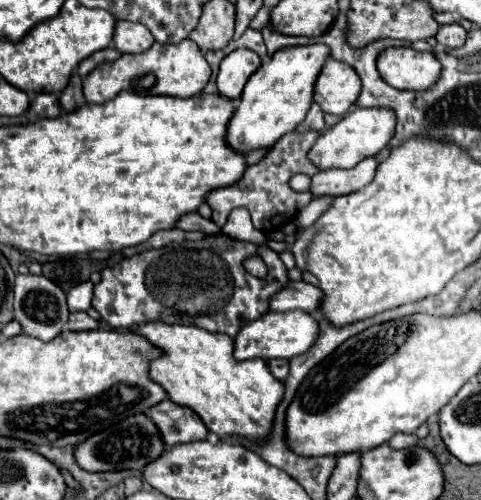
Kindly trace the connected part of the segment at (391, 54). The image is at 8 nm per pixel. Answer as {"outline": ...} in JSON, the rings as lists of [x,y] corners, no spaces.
{"outline":[[[388,47],[378,57],[380,77],[396,89],[424,91],[440,77],[440,61],[412,47]]]}

